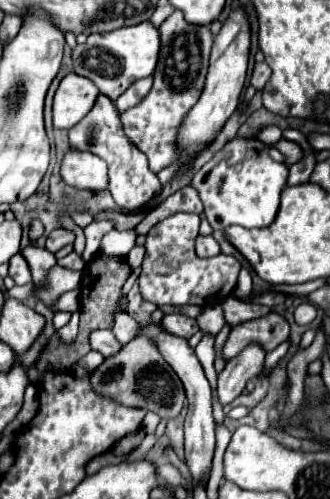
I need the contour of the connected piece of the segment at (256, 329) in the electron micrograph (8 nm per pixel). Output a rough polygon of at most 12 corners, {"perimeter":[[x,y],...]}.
{"perimeter":[[271,312],[233,326],[225,358],[249,342],[271,352],[289,338],[287,320]]}

